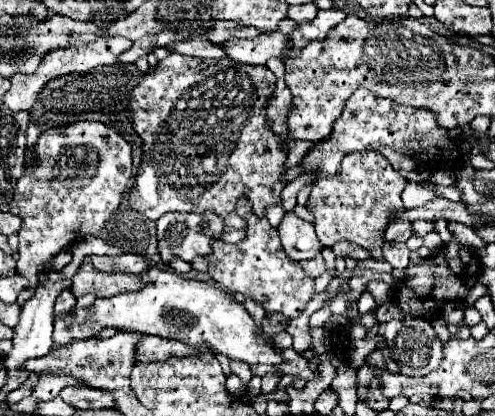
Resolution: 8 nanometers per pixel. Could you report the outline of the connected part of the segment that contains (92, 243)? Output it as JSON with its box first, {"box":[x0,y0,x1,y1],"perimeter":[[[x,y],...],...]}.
{"box":[48,237,124,281],"perimeter":[[[86,237],[86,239],[80,239],[80,241],[76,241],[76,243],[72,245],[72,255],[74,255],[74,259],[72,259],[62,271],[50,271],[50,273],[48,273],[48,279],[58,281],[58,279],[62,279],[62,277],[72,277],[72,275],[80,269],[84,257],[88,257],[88,255],[120,257],[122,253],[124,253],[124,251],[122,251],[120,247],[110,245],[108,241],[104,241],[104,239],[100,239],[100,237]]]}

